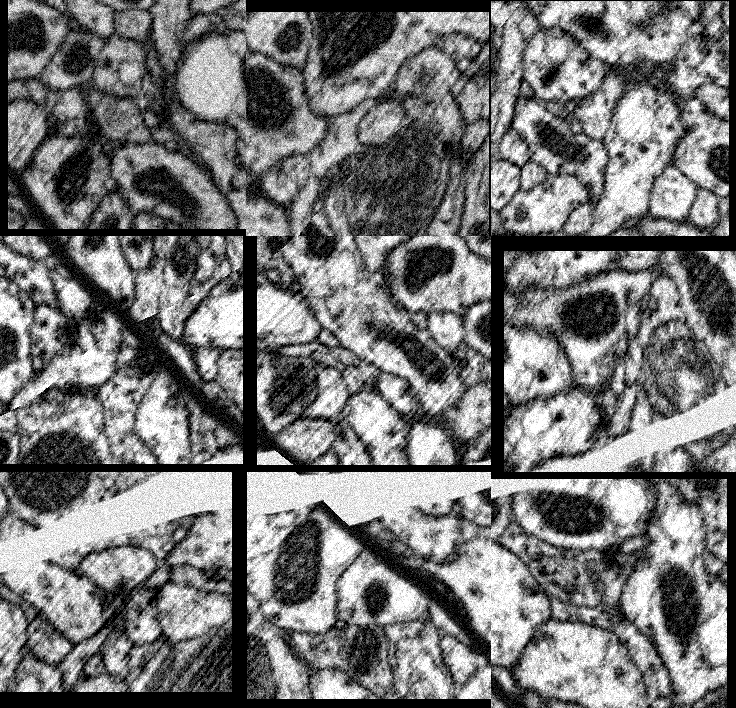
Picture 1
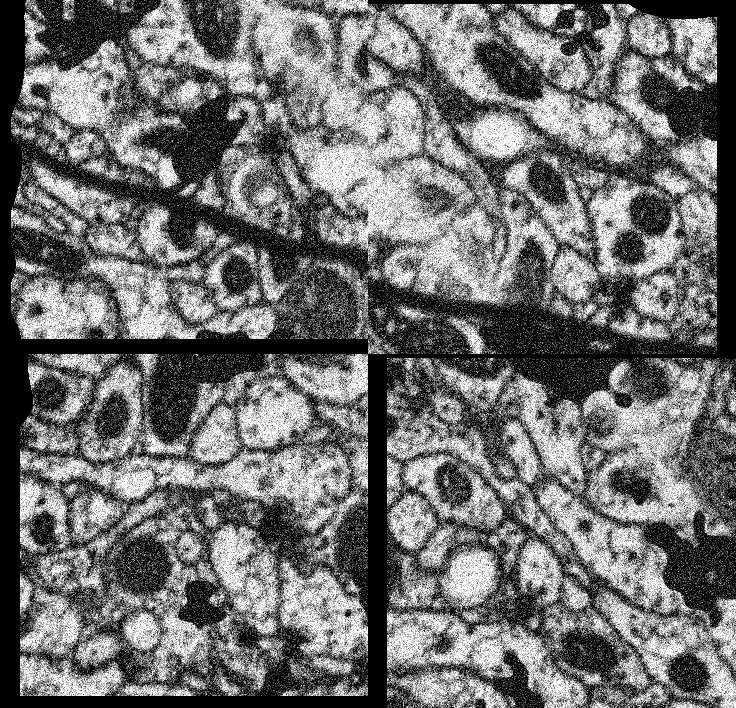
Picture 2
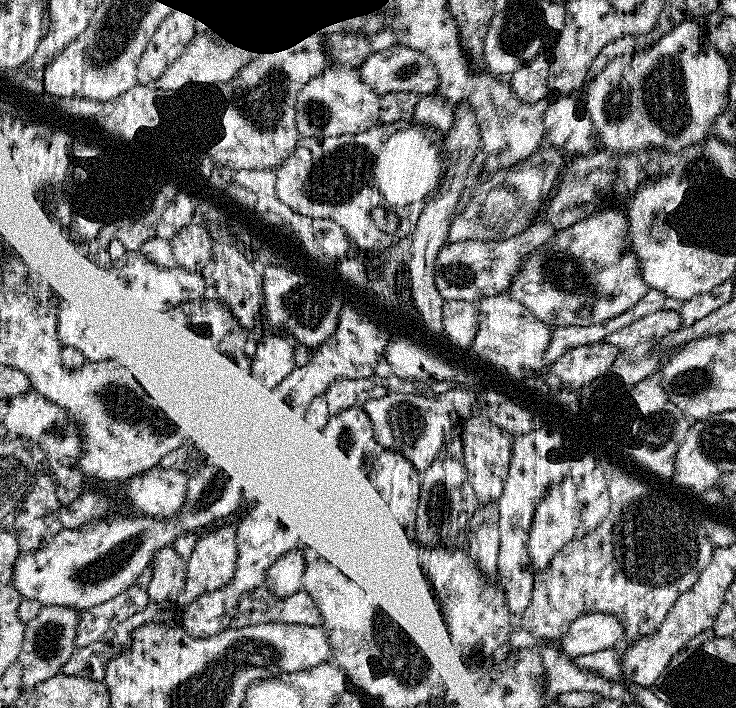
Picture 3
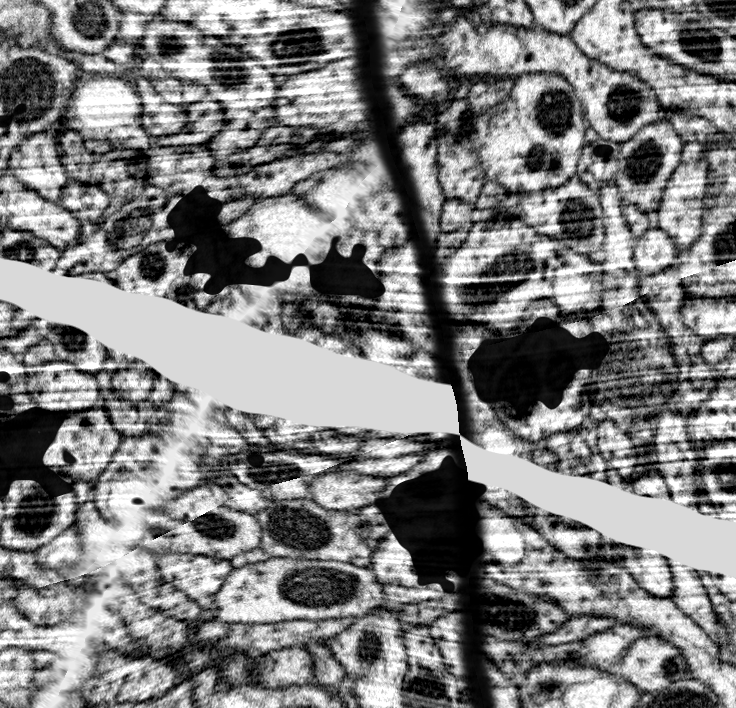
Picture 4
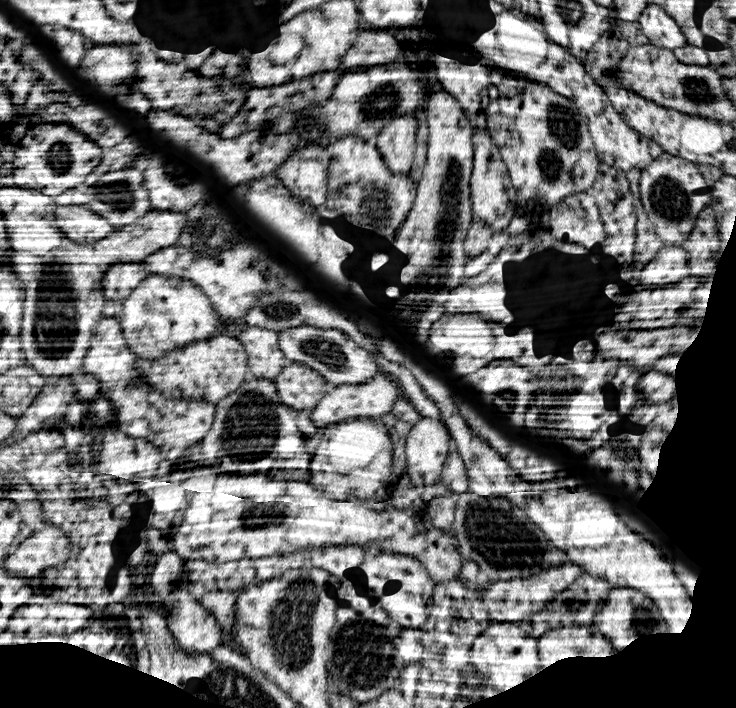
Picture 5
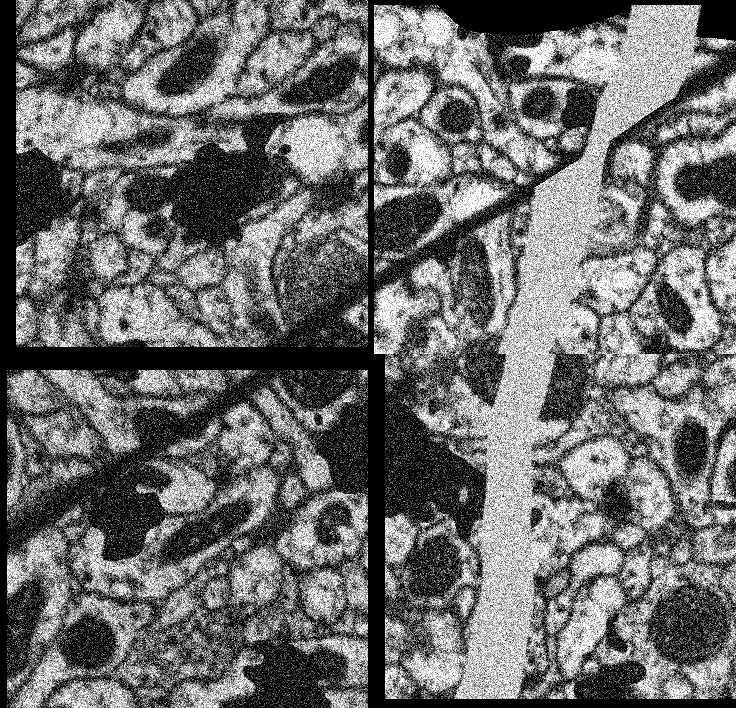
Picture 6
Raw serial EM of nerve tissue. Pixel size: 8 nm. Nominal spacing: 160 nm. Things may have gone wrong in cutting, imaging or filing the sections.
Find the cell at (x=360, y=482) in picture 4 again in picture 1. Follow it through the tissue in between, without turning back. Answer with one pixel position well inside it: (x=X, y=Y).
(x=307, y=440)

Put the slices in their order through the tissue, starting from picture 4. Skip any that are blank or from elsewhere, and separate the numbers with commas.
4, 5, 2, 6, 3, 1

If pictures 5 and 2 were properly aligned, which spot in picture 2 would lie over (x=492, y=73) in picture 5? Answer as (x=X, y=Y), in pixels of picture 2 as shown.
(x=570, y=173)

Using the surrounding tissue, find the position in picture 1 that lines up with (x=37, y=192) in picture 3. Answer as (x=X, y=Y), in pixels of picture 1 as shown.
(x=644, y=105)

